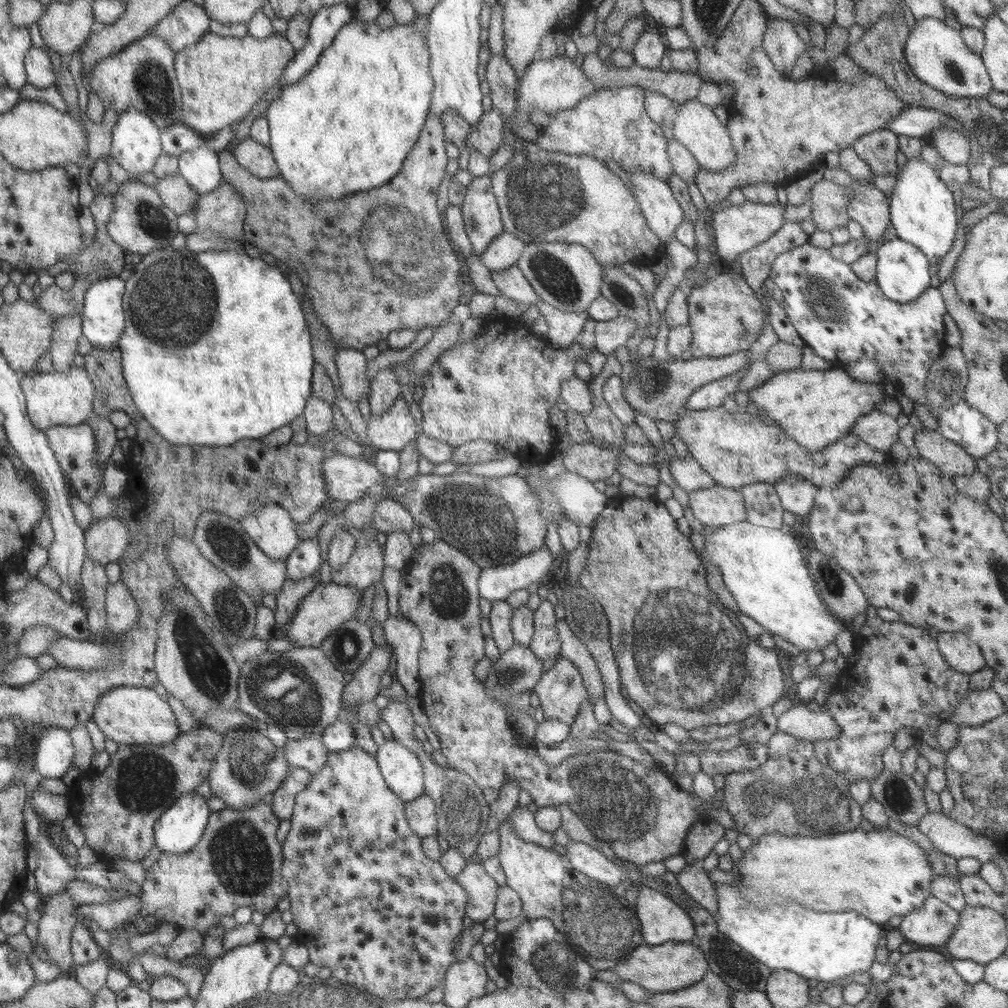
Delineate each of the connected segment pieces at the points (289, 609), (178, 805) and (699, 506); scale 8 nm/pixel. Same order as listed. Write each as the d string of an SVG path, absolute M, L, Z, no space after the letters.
M310 575L302 577L301 580L286 580L286 583L279 589L276 595L278 609L274 612L277 626L274 630L274 636L285 637L284 630L287 630L287 624L292 619L294 612L300 602L317 586L315 578Z
M195 790L188 792L160 815L155 840L164 854L178 856L191 851L202 838L211 816L207 798Z
M712 486L689 492L689 507L708 528L746 521L744 498L740 490Z

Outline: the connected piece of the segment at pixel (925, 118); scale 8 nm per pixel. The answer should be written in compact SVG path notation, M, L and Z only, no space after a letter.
M923 107L904 108L903 112L887 121L885 130L894 132L897 136L903 135L911 138L922 138L929 134L933 128L943 124L950 116Z

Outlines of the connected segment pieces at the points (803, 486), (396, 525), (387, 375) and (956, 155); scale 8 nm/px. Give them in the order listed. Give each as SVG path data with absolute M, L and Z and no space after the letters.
M788 474L773 485L784 510L798 516L806 516L812 511L816 491L818 491L815 484L800 476Z
M385 494L374 507L372 518L374 518L373 525L382 534L396 531L410 532L415 526L412 513L401 504L400 500L396 500L388 494Z
M390 367L380 369L371 382L368 396L372 414L384 414L394 404L394 400L401 396L400 386L394 370Z
M953 129L942 130L930 137L929 145L947 162L954 165L967 164L971 155L969 138Z

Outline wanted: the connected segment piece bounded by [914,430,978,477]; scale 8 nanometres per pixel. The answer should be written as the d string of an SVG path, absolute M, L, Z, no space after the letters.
M916 431L915 446L919 456L938 465L946 476L970 475L978 469L976 460L959 444L948 440L937 431Z

